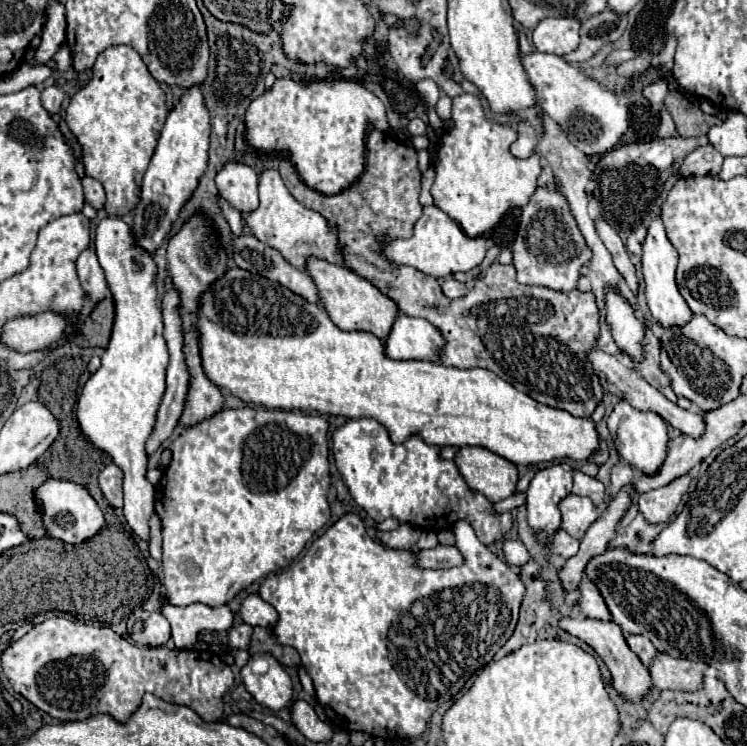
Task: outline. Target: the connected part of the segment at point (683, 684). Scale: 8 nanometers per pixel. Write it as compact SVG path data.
M658 653L654 665L650 667L652 683L658 689L676 691L698 691L702 689L706 665L702 661L674 659L666 653Z

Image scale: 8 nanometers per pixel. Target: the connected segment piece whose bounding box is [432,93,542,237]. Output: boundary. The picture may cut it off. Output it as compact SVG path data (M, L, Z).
M460 95L452 101L454 127L442 135L442 145L436 155L436 181L432 185L434 205L448 213L468 237L488 233L500 217L512 207L524 207L536 191L536 179L542 171L540 157L526 161L510 157L510 141L514 129L492 123L484 117L480 99L476 95Z

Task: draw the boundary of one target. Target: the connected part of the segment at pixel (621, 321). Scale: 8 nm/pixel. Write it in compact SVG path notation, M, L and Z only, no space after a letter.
M612 289L606 293L606 323L616 345L634 361L644 361L644 331L646 325L636 317L634 307L624 295Z

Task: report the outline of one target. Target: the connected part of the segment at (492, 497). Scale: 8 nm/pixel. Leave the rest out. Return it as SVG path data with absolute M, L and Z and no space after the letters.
M462 447L458 449L454 463L466 485L472 491L482 493L488 501L496 503L514 493L518 483L518 471L514 463L488 449Z

